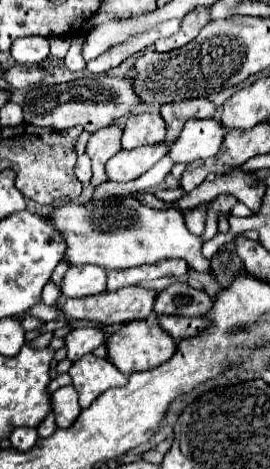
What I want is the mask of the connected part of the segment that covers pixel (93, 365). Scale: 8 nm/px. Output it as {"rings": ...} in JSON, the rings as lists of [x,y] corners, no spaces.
{"rings":[[[88,353],[72,363],[68,375],[80,397],[80,407],[88,407],[98,395],[112,387],[124,387],[128,377],[120,373],[108,359]]]}

